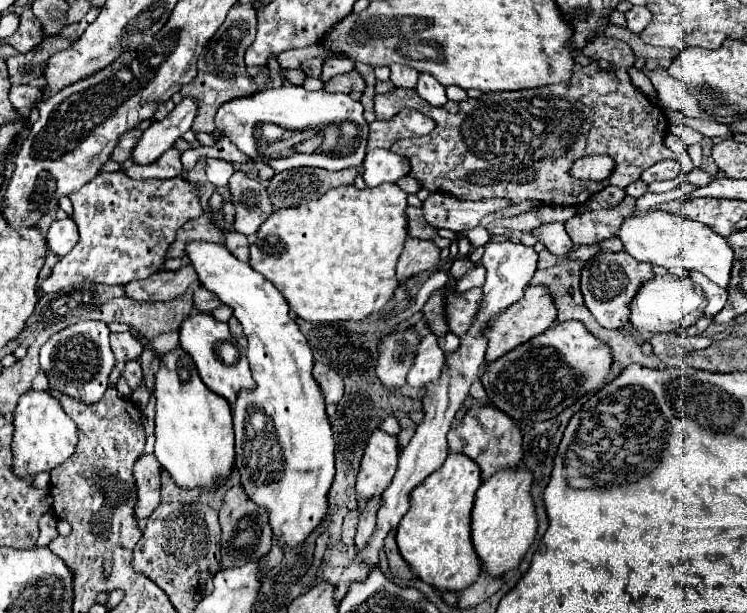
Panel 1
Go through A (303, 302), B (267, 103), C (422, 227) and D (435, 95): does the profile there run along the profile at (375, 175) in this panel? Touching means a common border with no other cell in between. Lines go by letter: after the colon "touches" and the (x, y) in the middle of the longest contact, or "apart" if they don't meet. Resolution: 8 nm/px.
A: touches (381, 184)
B: touches (363, 159)
C: apart
D: apart

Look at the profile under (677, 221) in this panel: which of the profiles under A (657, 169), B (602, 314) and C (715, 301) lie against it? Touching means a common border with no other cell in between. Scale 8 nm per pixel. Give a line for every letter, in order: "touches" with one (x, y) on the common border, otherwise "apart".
A: apart
B: touches (636, 258)
C: touches (714, 282)

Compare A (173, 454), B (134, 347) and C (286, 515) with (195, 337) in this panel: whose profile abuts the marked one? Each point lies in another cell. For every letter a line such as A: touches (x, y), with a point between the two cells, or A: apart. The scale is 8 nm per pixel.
A: touches (201, 379)
B: apart
C: touches (251, 376)

